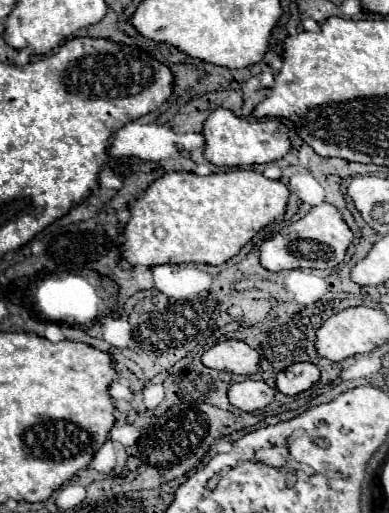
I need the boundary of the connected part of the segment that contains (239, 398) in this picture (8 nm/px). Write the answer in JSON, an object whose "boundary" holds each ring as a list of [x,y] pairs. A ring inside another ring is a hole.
{"boundary":[[[252,378],[236,382],[228,390],[230,404],[244,412],[254,412],[258,408],[264,408],[266,404],[272,402],[272,398],[274,398],[274,388],[270,388],[262,380],[252,380]]]}

